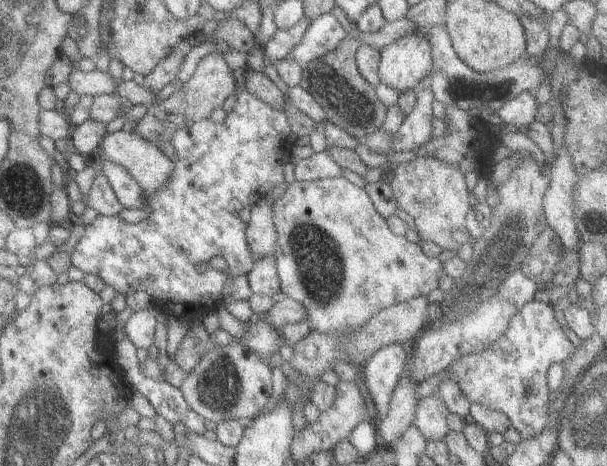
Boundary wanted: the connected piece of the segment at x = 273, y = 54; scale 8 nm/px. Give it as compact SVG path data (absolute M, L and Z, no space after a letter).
M301 17L299 22L295 22L293 26L285 30L276 29L271 38L261 47L263 58L271 64L285 58L289 54L289 50L301 40L301 35L307 30L307 26L311 21Z

